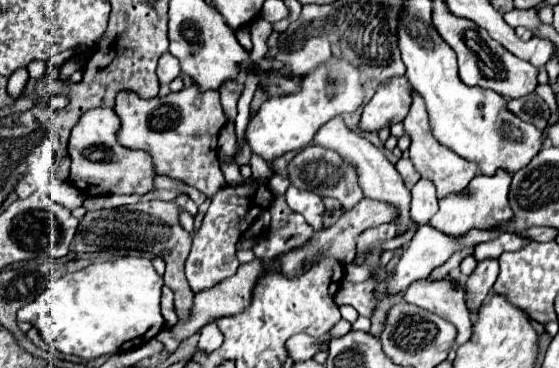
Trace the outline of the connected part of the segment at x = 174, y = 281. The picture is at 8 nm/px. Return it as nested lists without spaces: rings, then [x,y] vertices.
[[[137,202],[131,206],[121,206],[113,210],[87,212],[77,228],[77,238],[73,238],[73,252],[103,252],[103,250],[139,250],[153,256],[161,256],[167,264],[165,284],[175,294],[175,312],[179,320],[187,320],[193,308],[193,292],[189,290],[183,266],[191,250],[191,234],[181,230],[177,220],[175,202]]]

